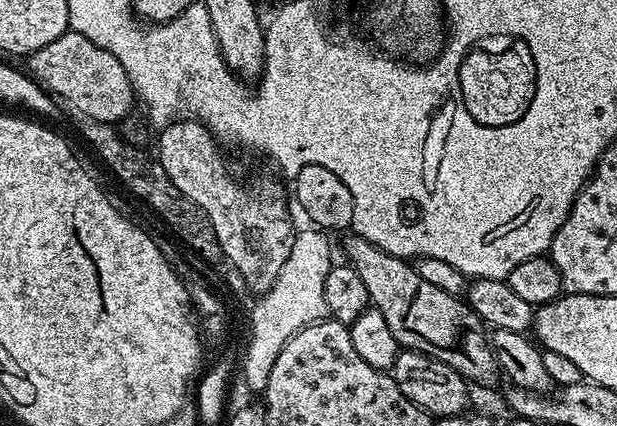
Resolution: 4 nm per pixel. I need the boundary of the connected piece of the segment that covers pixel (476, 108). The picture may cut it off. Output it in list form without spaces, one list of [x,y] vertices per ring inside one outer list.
[[[488,31],[478,33],[476,38],[467,44],[464,53],[454,57],[455,65],[451,99],[455,109],[466,116],[470,122],[480,125],[482,130],[504,129],[515,124],[520,119],[525,119],[528,111],[533,111],[536,95],[541,88],[541,71],[539,62],[533,55],[531,40],[518,35],[517,31]]]

